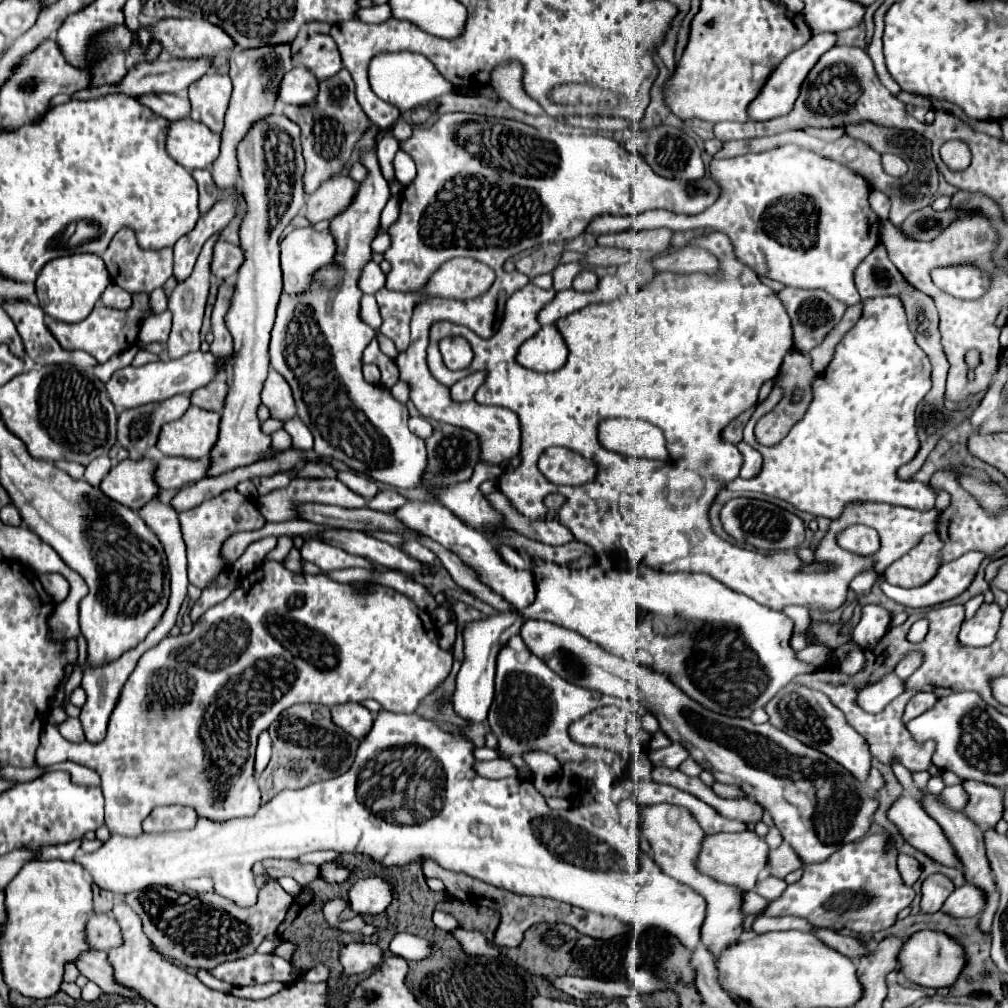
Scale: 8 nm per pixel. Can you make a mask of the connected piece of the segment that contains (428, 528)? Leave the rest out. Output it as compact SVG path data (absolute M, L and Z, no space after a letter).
M409 500L403 508L399 508L395 512L395 516L407 524L409 528L425 534L425 536L431 536L435 542L443 544L447 550L451 550L453 554L457 554L467 566L471 566L483 584L487 584L493 592L501 594L505 600L509 600L515 608L523 610L527 608L529 604L533 604L535 600L535 576L533 572L529 570L517 570L517 568L511 568L507 566L501 556L497 554L495 546L481 534L481 532L475 532L475 528L463 524L463 520L459 520L449 508L443 508L441 504L437 502L419 502L419 500Z

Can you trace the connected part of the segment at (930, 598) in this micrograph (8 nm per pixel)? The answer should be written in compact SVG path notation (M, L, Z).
M967 552L965 556L959 556L957 560L943 564L939 568L939 574L931 582L911 590L887 584L887 580L883 580L883 574L879 574L879 588L887 598L911 608L937 606L941 602L957 598L971 586L985 556L987 554L983 552Z

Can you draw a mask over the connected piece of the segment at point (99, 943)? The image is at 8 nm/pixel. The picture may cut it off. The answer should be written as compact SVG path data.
M93 914L87 922L87 940L95 950L109 952L123 944L123 934L111 914Z

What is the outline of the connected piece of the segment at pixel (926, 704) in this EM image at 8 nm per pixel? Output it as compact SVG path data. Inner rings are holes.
M919 692L915 698L911 698L907 702L907 708L905 708L905 714L903 714L903 722L909 722L915 716L927 712L929 708L935 706L935 702L937 702L937 696L933 692L929 692L929 694L927 692Z

